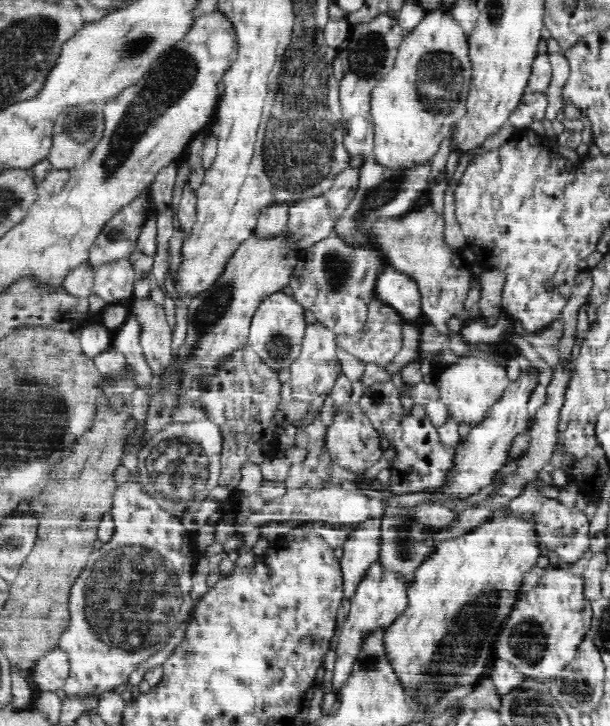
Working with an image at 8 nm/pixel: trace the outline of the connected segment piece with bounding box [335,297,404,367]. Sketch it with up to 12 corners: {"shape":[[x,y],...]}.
{"shape":[[380,298],[364,327],[336,333],[336,346],[385,367],[403,345],[404,318]]}

